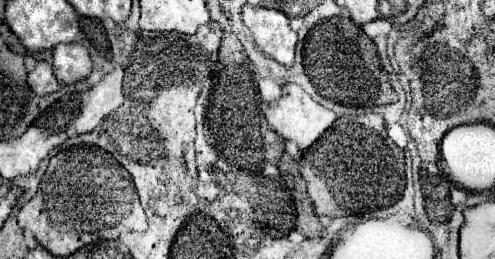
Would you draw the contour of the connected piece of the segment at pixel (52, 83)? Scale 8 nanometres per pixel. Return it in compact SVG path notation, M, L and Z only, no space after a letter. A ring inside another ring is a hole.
M38 61L36 67L28 73L28 85L38 95L48 95L60 87L58 79L52 73L52 65L46 61Z

